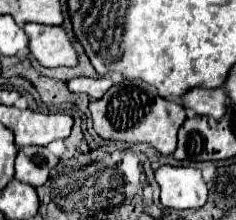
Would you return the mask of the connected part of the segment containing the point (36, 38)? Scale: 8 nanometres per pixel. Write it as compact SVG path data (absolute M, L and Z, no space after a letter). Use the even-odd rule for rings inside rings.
M26 23L24 31L30 37L30 53L44 67L76 67L78 53L72 47L70 35L56 25Z

